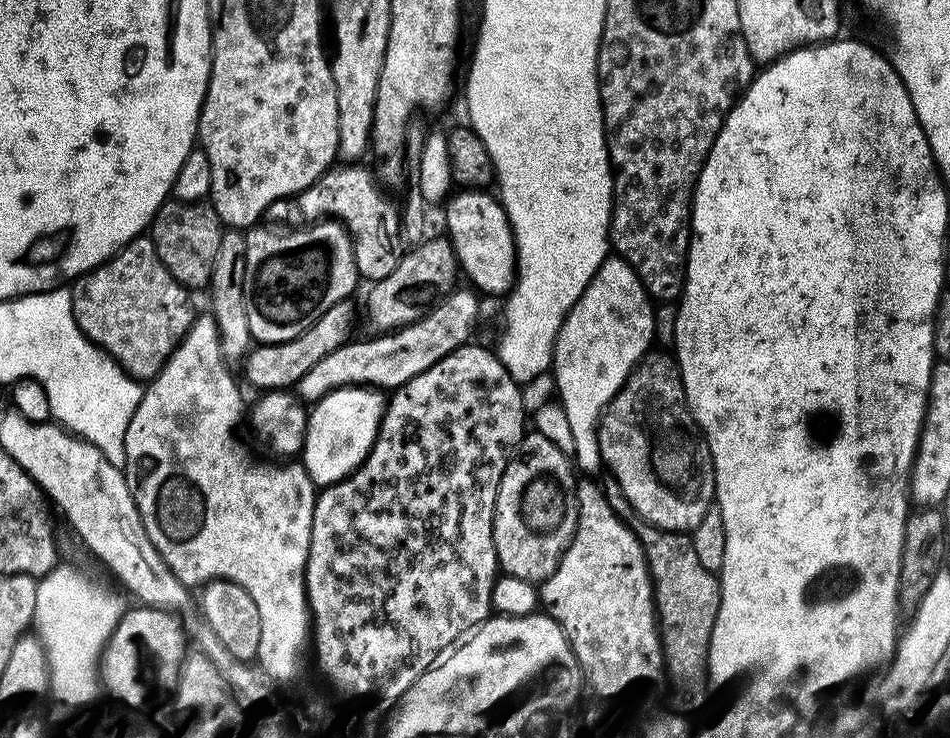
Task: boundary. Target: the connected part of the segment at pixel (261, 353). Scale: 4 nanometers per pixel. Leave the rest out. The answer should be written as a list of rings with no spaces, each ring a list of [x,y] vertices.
[[[347,299],[330,306],[330,310],[326,310],[326,314],[322,314],[322,318],[318,318],[306,331],[298,334],[298,338],[281,344],[261,344],[253,347],[242,361],[245,378],[254,387],[260,388],[259,390],[288,390],[299,385],[302,374],[306,374],[306,370],[310,370],[310,366],[322,362],[322,358],[326,358],[326,354],[338,350],[340,344],[348,343],[353,335],[352,319],[356,316],[352,303],[351,299]]]

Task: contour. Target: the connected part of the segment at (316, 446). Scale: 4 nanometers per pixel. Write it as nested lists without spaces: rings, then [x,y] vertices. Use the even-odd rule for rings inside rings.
[[[371,386],[336,388],[311,405],[304,439],[302,463],[308,477],[317,486],[345,480],[368,457],[384,417],[386,396]]]

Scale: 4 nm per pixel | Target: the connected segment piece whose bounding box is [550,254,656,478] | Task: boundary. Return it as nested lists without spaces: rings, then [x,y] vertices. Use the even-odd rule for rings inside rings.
[[[612,254],[598,266],[594,278],[582,290],[578,302],[568,311],[563,326],[556,336],[556,348],[552,351],[551,375],[556,375],[556,392],[558,403],[566,412],[570,422],[570,431],[573,438],[574,464],[583,475],[595,477],[596,471],[601,471],[604,459],[598,446],[596,426],[600,423],[600,416],[604,408],[618,394],[618,390],[628,381],[628,376],[635,370],[636,365],[648,355],[653,347],[652,335],[656,332],[656,316],[652,313],[654,307],[648,291],[642,286],[638,274],[625,260]]]

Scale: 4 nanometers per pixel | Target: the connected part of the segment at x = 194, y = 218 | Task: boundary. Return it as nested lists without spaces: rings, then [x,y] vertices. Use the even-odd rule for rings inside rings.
[[[169,198],[156,211],[150,225],[150,239],[154,242],[154,250],[158,250],[158,258],[162,258],[162,266],[189,290],[207,289],[211,285],[214,258],[218,258],[218,246],[224,234],[218,214],[208,202],[195,204]]]

